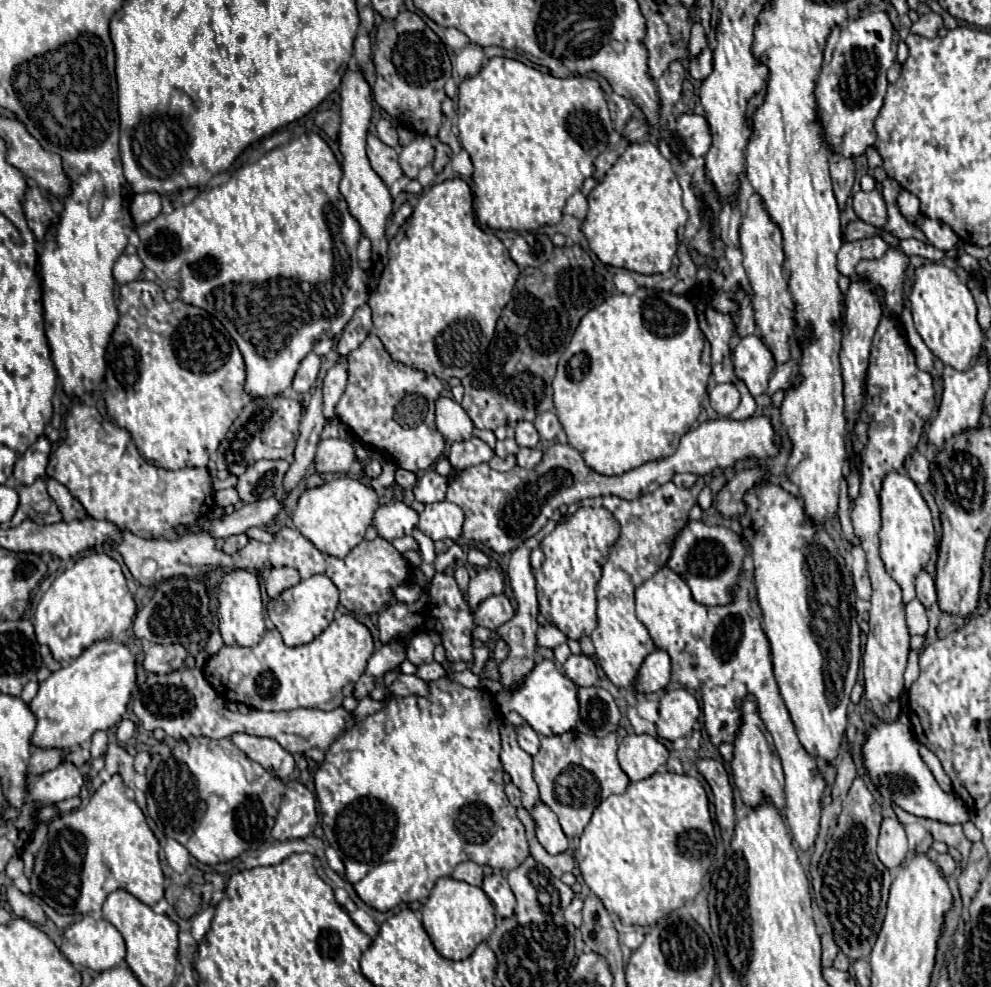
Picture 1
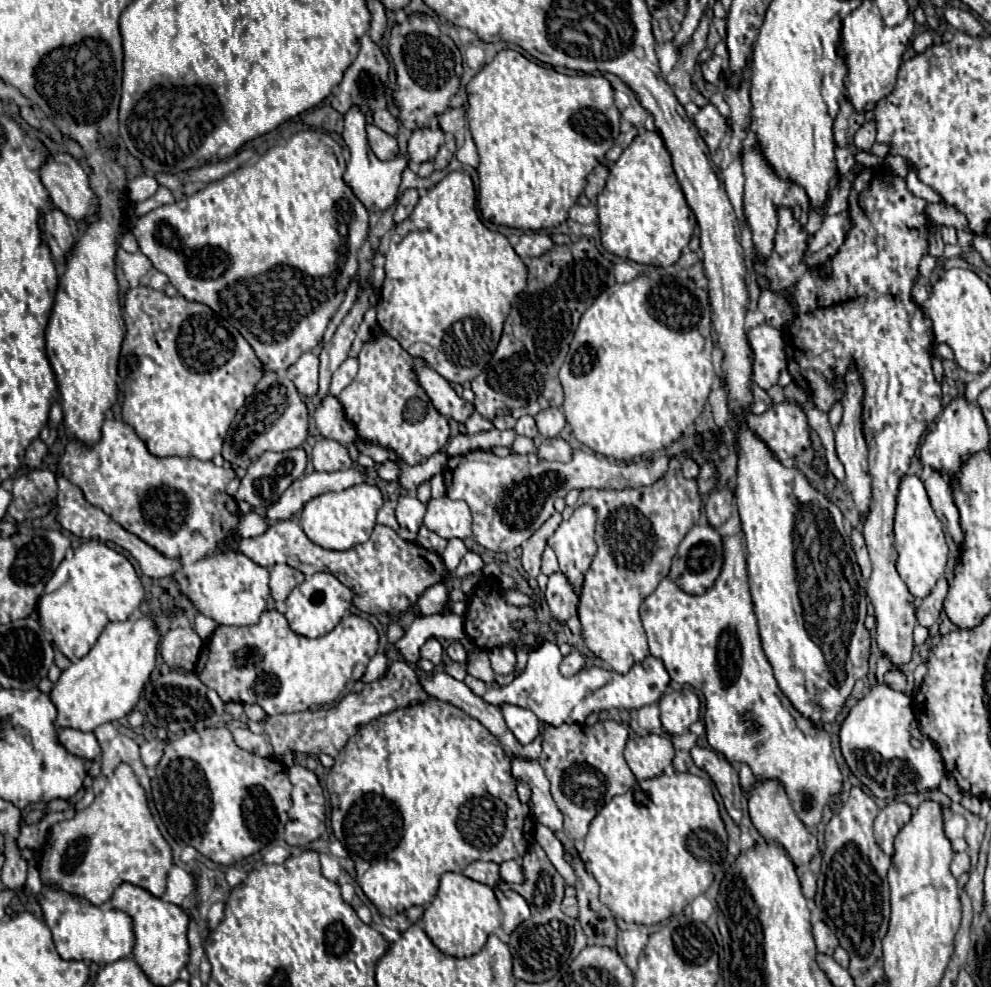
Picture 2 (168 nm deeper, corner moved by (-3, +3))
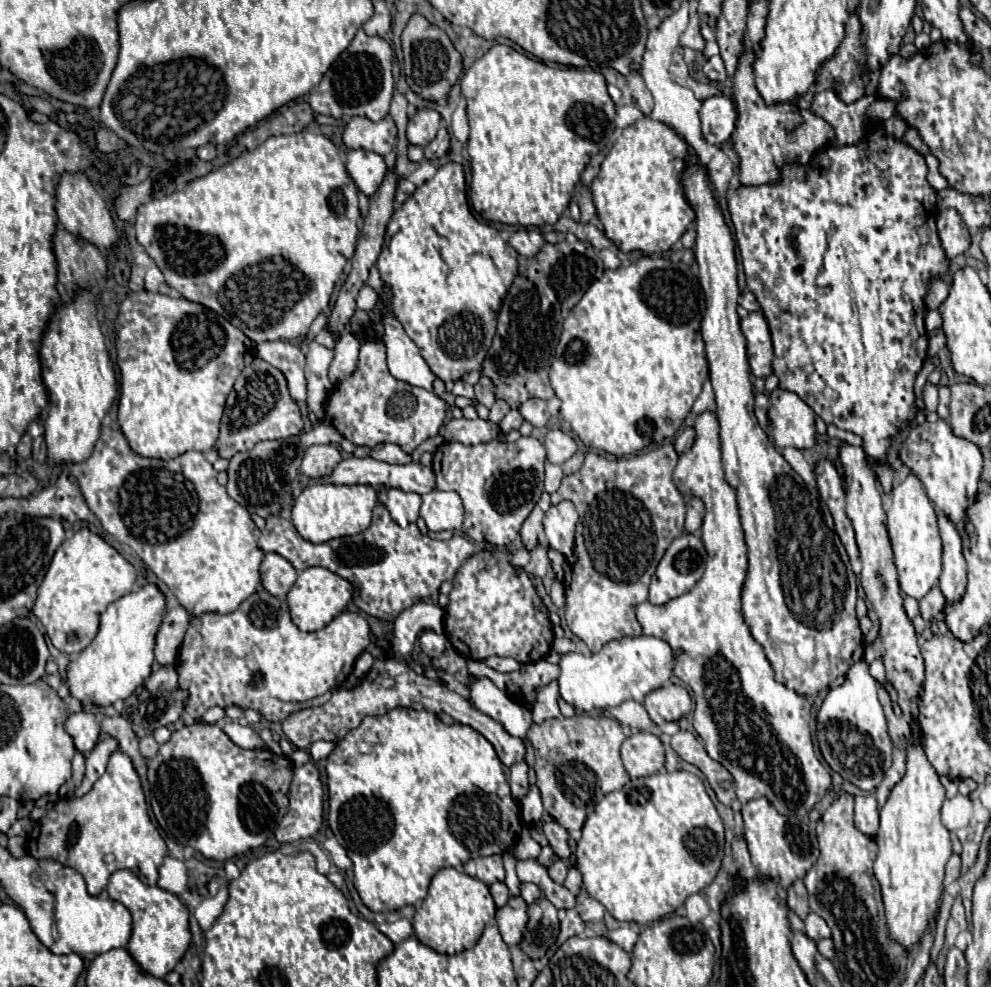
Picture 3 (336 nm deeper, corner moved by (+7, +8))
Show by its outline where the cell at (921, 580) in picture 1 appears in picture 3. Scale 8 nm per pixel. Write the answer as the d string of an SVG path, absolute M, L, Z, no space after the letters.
M935 585L921 601L919 601L919 609L921 609L921 617L925 621L931 621L931 617L935 617L945 605L945 597L939 589L939 585Z

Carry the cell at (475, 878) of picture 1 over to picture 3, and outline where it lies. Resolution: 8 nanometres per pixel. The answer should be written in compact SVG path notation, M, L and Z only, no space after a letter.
M491 855L491 857L477 857L469 859L463 865L465 873L483 881L485 885L491 885L495 879L503 881L505 879L505 869L503 869L503 859L501 855Z

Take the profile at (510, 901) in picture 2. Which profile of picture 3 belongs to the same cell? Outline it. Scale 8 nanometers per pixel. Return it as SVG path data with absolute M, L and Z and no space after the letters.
M509 897L507 905L497 909L495 923L503 941L507 945L517 945L517 939L521 939L521 931L527 923L527 903L523 901L523 897Z

